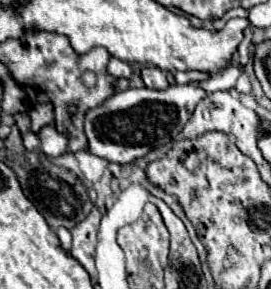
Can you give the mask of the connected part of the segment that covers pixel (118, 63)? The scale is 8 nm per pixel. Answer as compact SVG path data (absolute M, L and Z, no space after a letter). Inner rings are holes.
M110 58L110 62L108 62L108 72L110 72L112 76L116 76L116 78L130 78L134 70L132 70L132 68L122 68L122 60Z

